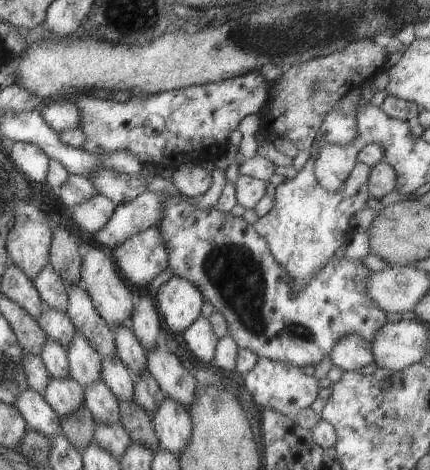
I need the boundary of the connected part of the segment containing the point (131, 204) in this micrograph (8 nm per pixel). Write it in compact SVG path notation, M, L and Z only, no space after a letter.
M144 191L131 201L115 205L108 222L90 234L98 246L115 248L132 234L154 226L162 218L164 198L156 191Z

